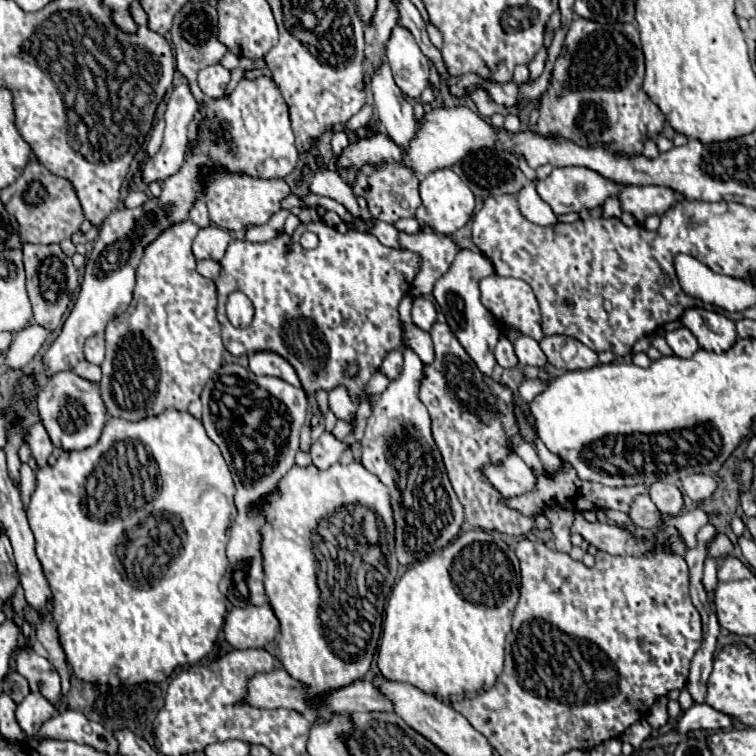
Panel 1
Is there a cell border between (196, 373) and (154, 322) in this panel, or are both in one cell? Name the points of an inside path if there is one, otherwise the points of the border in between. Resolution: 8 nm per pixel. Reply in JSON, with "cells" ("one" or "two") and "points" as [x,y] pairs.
{"cells":"one","points":[[179,366],[163,327]]}

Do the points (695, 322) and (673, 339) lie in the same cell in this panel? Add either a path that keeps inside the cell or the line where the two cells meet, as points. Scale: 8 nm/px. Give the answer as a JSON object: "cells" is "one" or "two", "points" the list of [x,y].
{"cells":"two","points":[[683,326],[687,327],[687,329],[689,329],[689,331],[691,331],[691,333],[695,335],[700,348]]}

